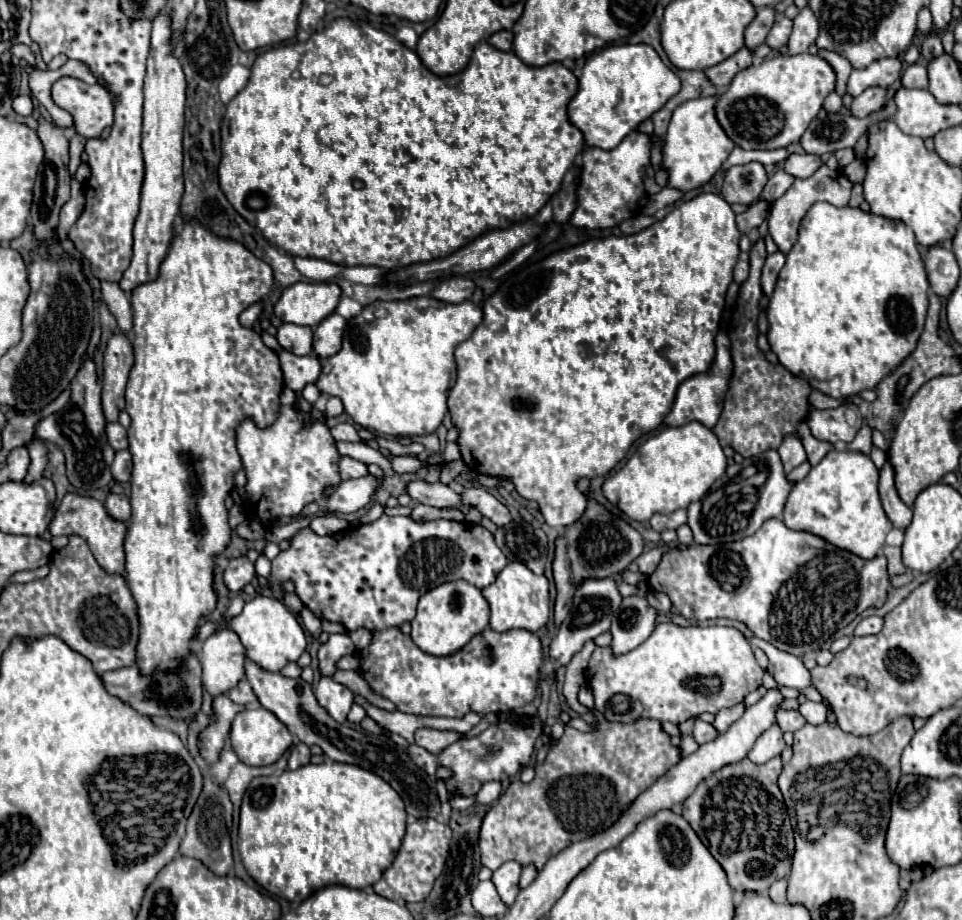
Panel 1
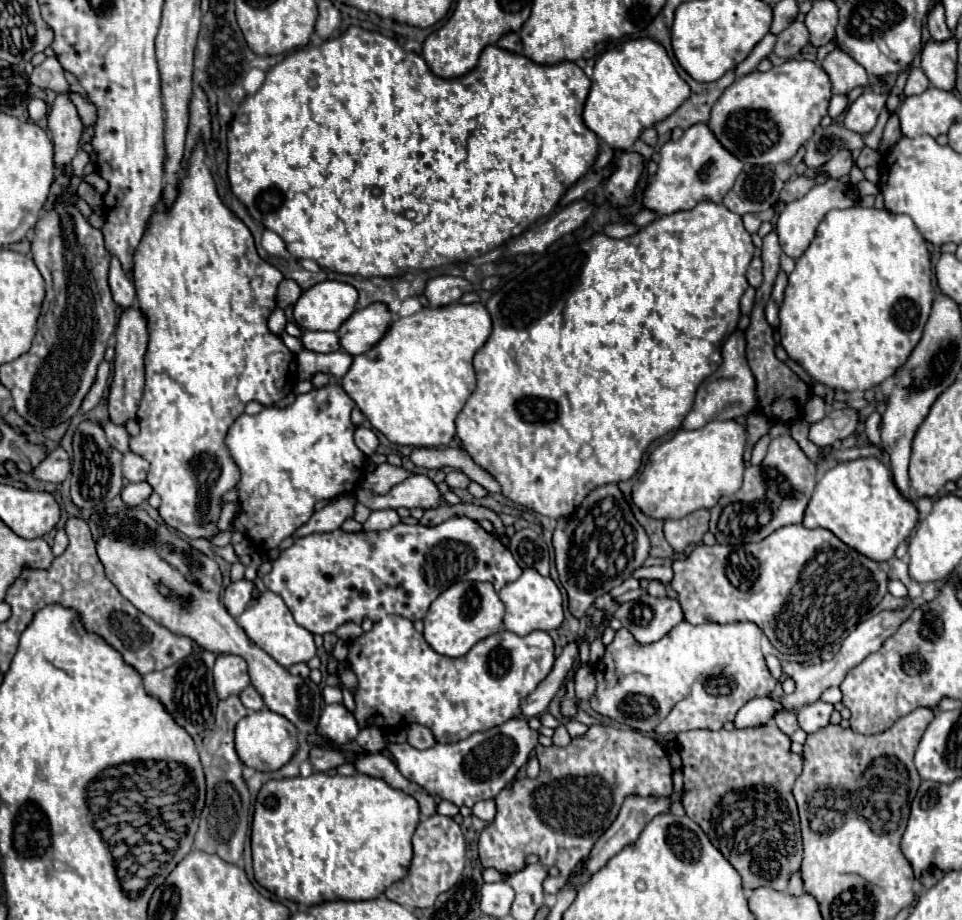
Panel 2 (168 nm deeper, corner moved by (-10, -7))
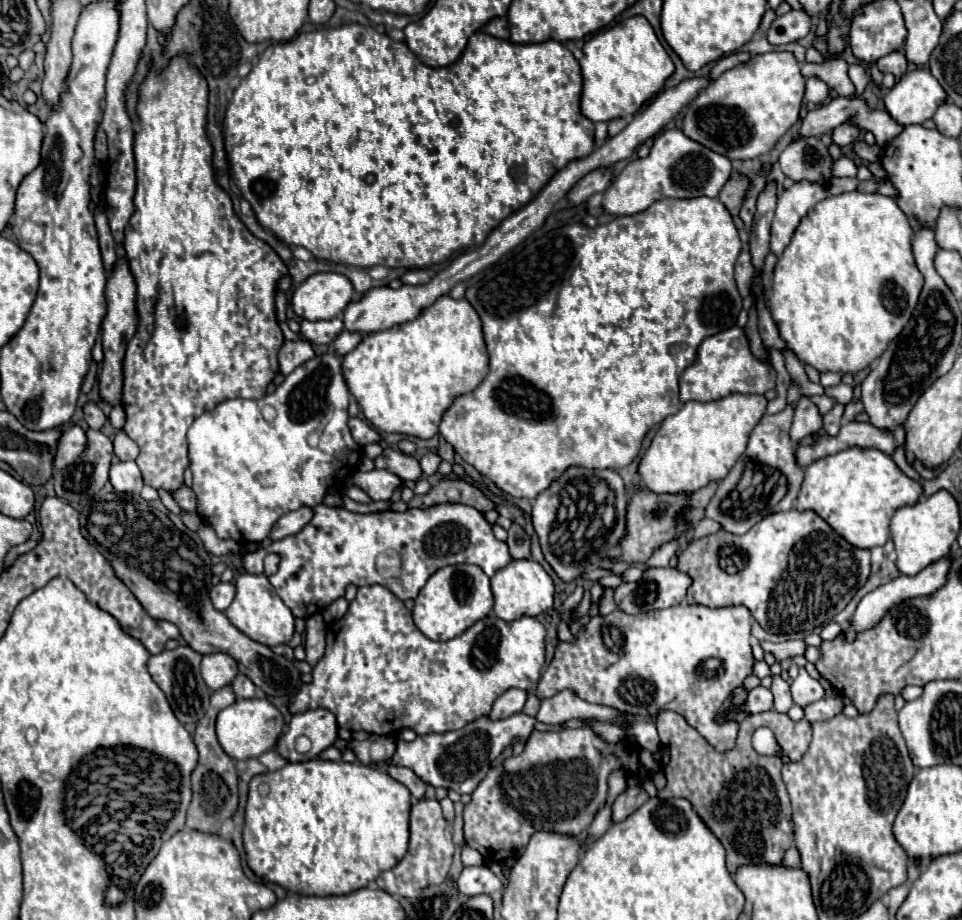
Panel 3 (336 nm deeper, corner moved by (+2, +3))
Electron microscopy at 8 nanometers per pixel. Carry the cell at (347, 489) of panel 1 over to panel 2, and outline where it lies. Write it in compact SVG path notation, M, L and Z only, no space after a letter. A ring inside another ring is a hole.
M354 496L338 498L336 502L324 506L322 510L316 510L312 518L294 532L294 538L302 538L308 534L324 534L340 528L346 518L354 516L354 506L356 506Z

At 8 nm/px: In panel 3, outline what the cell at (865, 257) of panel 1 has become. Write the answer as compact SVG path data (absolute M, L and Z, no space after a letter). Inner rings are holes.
M848 192L840 196L830 196L822 202L818 202L802 220L800 226L796 228L792 242L784 250L784 254L778 258L778 264L774 268L774 278L772 278L772 288L768 290L768 308L772 314L772 320L780 332L780 338L786 342L786 346L798 356L800 362L814 366L818 372L840 372L840 374L856 374L870 366L874 360L878 360L888 348L888 344L902 332L902 328L908 324L920 290L922 290L922 276L916 268L914 256L912 256L912 226L906 218L906 214L898 208L896 200L890 196L880 196L880 194L862 194L862 192Z

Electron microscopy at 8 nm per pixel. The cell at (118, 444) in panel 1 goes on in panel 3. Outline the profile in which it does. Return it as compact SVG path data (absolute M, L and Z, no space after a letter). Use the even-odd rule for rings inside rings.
M90 402L90 404L84 406L84 420L88 422L88 426L92 430L100 430L104 426L104 422L106 422L106 416L104 416L104 412L96 404Z

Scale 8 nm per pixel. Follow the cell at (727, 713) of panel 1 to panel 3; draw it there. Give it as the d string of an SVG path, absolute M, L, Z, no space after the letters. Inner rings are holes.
M764 686L750 690L744 704L738 706L738 712L744 712L744 714L758 714L766 710L772 710L772 692Z

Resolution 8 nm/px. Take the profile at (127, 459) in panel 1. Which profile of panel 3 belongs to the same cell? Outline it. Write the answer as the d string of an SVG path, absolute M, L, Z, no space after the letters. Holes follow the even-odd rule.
M120 430L114 438L114 454L124 462L124 460L136 460L138 458L138 446Z

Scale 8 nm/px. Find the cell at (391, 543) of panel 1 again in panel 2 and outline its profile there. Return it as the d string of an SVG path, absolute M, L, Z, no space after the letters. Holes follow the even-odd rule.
M448 518L448 522L430 528L422 524L416 526L398 524L382 532L360 530L348 534L338 528L326 534L310 534L294 540L294 544L272 562L270 574L266 574L262 580L268 590L284 598L286 606L290 608L294 620L300 626L304 626L312 634L326 634L326 632L334 632L344 622L360 624L362 618L370 618L372 622L378 622L388 614L400 614L412 622L422 620L432 600L456 582L462 580L492 582L498 592L508 582L520 578L520 574L522 568L514 560L512 552L494 534L488 534L472 518ZM432 546L440 546L440 556Z

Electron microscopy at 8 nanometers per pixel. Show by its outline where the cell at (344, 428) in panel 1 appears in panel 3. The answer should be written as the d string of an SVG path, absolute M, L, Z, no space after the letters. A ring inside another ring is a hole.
M350 418L348 426L350 426L350 432L352 432L352 438L354 438L356 444L360 444L362 448L368 446L368 444L372 444L372 442L380 442L380 434L378 434L376 428L370 426L366 420Z

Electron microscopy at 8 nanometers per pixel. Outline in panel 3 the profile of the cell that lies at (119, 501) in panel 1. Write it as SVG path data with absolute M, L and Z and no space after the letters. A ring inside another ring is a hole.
M134 460L118 462L110 468L110 482L120 494L140 494L142 490L142 474Z

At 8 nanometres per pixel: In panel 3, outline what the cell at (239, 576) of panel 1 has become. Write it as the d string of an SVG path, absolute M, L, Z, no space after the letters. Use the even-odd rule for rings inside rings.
M220 582L220 584L212 586L212 590L210 590L210 600L212 600L214 608L222 610L222 612L230 606L234 596L236 596L236 588L232 582Z

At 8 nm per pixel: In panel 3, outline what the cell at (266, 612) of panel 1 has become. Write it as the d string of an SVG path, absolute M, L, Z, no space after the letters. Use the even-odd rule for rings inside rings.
M240 574L236 580L236 598L226 610L226 616L232 620L240 632L250 636L252 640L264 644L264 646L278 646L278 644L288 644L294 634L294 616L290 608L276 596L272 584L268 582L266 576L256 576L256 574Z

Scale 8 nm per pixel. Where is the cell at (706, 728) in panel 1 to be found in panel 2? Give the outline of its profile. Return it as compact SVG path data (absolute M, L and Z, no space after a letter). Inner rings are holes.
M764 724L744 730L690 730L676 736L676 746L682 756L684 794L682 806L686 814L708 834L710 842L728 858L740 872L744 888L770 886L786 890L786 884L802 862L802 838L796 802L792 796L794 780L802 772L802 760L790 750L790 736L780 732L776 724Z

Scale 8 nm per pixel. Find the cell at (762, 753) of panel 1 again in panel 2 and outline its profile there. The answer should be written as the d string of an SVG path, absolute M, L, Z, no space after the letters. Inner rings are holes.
M780 710L780 712L774 716L774 722L776 722L776 726L778 726L782 732L792 734L792 732L798 728L796 710Z

